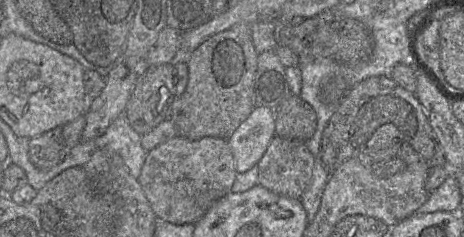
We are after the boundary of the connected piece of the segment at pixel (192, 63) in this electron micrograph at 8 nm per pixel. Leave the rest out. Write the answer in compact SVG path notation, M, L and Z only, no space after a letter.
M238 23L209 37L191 52L186 60L188 84L185 92L176 101L172 110L172 121L177 127L178 135L189 140L199 140L204 137L229 139L257 106L254 95L257 56L258 53L252 42L251 25L248 23Z

